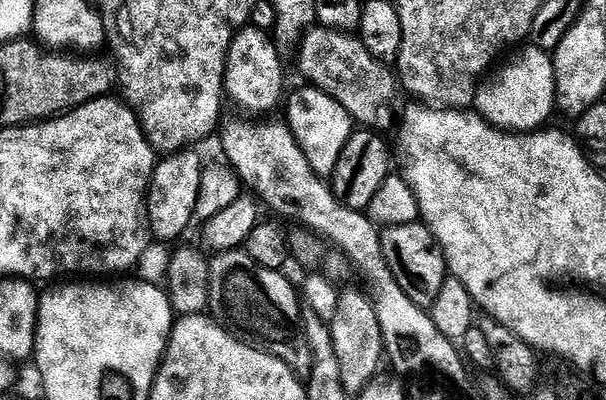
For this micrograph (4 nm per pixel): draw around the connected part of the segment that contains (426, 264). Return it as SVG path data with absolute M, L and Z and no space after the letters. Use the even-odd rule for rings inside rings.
M422 220L405 223L401 227L383 229L380 239L381 247L388 269L393 273L394 279L401 290L417 305L426 311L431 310L433 303L437 303L437 294L449 275L447 261L443 258L441 247L437 239L431 234L429 226Z

